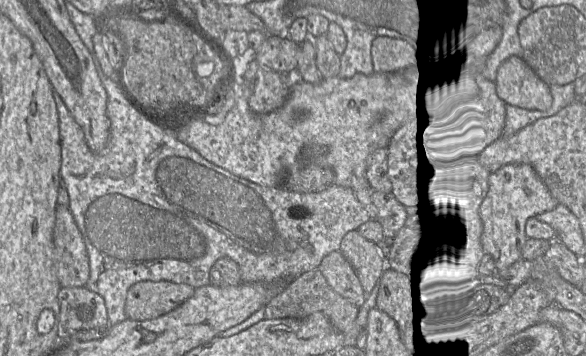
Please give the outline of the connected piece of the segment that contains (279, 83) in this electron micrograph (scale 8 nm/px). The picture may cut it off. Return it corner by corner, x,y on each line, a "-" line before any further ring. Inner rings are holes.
256,59
248,65
244,79
252,86
249,108
257,114
267,114
282,107
292,87
302,81
297,68
280,73
261,66

